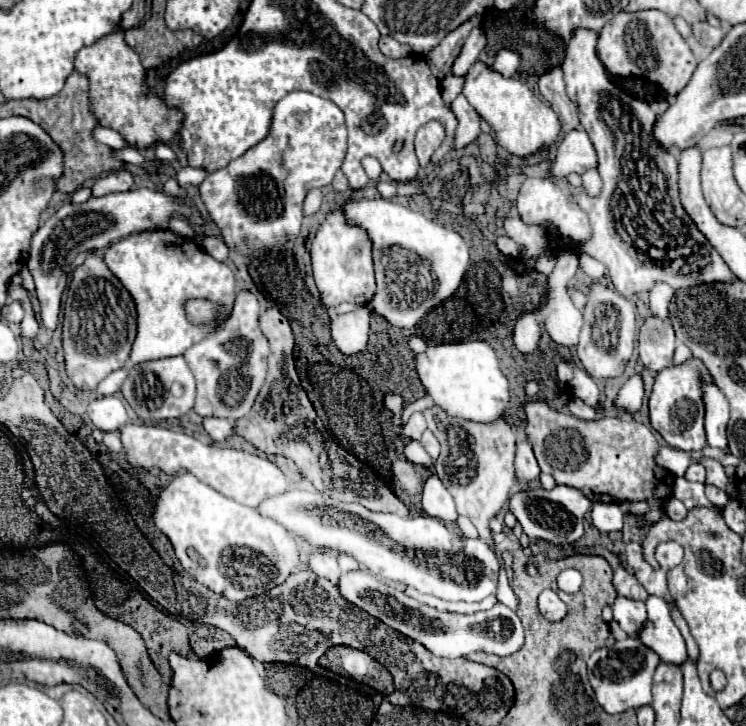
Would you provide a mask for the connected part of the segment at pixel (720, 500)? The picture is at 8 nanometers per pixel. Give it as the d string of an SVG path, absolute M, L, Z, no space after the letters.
M706 484L706 498L718 506L726 506L726 502L728 502L728 494L724 494L724 490L710 486L710 484Z

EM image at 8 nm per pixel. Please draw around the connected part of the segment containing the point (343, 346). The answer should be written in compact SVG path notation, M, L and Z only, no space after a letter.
M366 306L352 310L348 314L332 314L330 316L332 340L336 342L338 350L346 356L358 354L366 348L368 342L368 328L370 328L370 310Z

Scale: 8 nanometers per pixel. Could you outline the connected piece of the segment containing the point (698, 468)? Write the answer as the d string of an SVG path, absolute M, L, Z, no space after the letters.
M692 464L688 470L686 470L686 474L684 474L684 478L686 480L690 480L690 482L704 482L704 466L702 464Z

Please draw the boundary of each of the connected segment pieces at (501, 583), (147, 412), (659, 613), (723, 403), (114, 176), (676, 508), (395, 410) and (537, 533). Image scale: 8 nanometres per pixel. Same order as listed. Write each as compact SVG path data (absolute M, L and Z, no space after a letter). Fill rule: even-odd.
M498 554L498 558L500 558L500 574L498 574L498 590L496 590L496 598L498 598L502 604L506 604L506 606L510 606L512 610L516 610L518 598L516 598L516 594L512 592L512 588L510 588L510 584L508 584L504 560L502 560L500 554Z
M174 356L174 358L150 360L150 362L132 366L122 384L122 394L142 420L146 420L146 422L172 420L172 418L180 418L184 414L188 414L194 408L196 382L194 382L194 376L192 376L184 356Z
M650 596L646 600L648 622L640 632L640 640L644 646L654 650L662 662L682 666L688 660L686 642L670 618L670 608L666 600L658 596Z
M704 384L704 404L706 404L706 438L708 446L728 450L726 440L726 424L730 418L728 400L714 384Z
M118 170L118 172L112 172L104 178L98 178L92 186L92 194L94 196L104 196L104 194L110 194L110 192L126 192L132 186L134 186L132 172Z
M670 498L666 502L666 512L672 520L682 520L686 516L686 506L678 498Z
M390 394L390 396L386 396L384 402L386 402L388 410L394 414L394 424L398 426L398 424L400 424L400 414L402 414L402 410L404 410L404 402L402 402L402 398L396 396L396 394Z
M556 486L554 490L544 490L544 488L522 490L510 498L510 512L518 518L528 538L544 540L556 546L574 544L582 538L584 514L590 508L592 508L592 502L584 494L580 494L580 490L572 490L570 486Z

